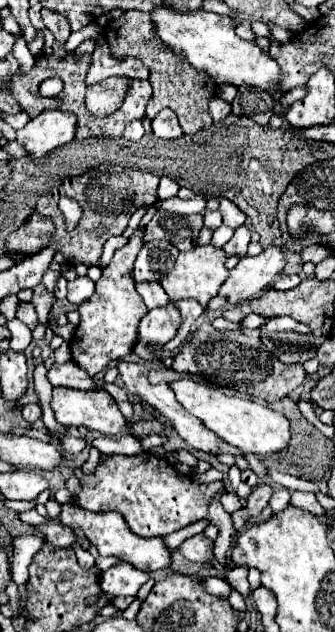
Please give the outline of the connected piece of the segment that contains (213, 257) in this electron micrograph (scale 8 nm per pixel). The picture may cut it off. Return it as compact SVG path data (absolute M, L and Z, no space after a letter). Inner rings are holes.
M208 244L208 246L196 246L190 252L182 252L178 256L176 266L172 268L172 272L168 272L168 276L164 276L164 280L160 280L160 284L166 290L166 294L170 296L170 300L194 298L202 306L206 306L208 300L218 294L220 286L228 278L226 260L228 260L228 256L226 256L226 252L222 248L214 248L212 244Z

